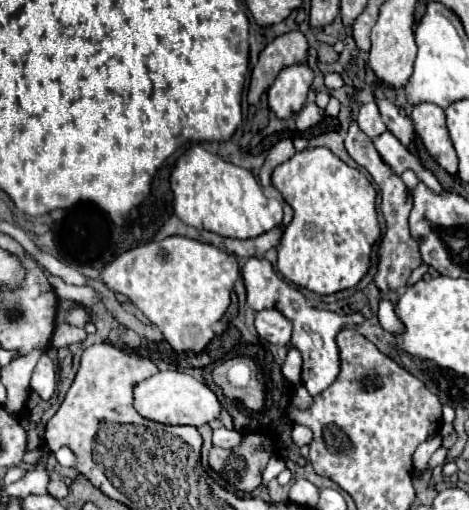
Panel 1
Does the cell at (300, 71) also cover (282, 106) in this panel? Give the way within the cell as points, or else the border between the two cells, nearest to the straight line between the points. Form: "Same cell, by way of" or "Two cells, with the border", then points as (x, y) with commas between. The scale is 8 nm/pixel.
Same cell, by way of (298, 78), (293, 93)

